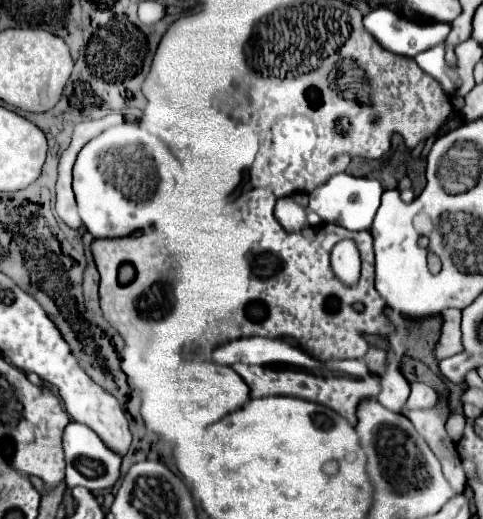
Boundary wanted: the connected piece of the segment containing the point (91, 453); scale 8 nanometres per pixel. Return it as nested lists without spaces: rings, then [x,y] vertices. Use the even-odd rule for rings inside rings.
[[[80,423],[66,425],[64,453],[66,453],[66,485],[68,485],[68,489],[72,489],[74,485],[80,485],[94,493],[94,491],[114,487],[114,483],[120,479],[122,455],[108,449],[108,445],[104,445],[104,441],[86,425],[80,425]]]

